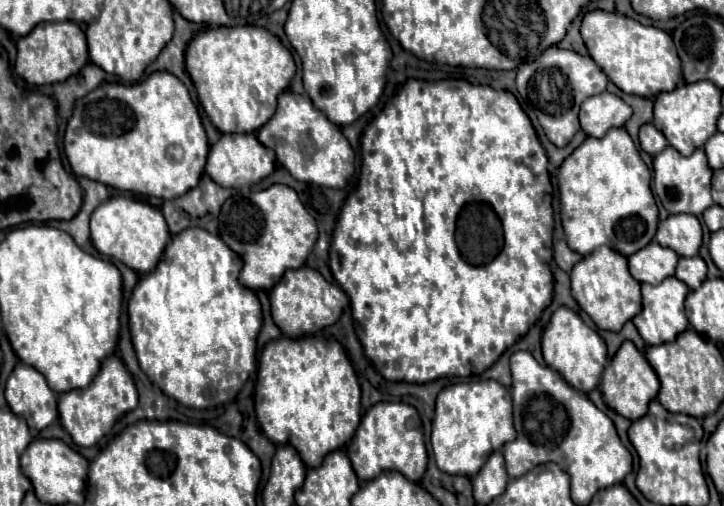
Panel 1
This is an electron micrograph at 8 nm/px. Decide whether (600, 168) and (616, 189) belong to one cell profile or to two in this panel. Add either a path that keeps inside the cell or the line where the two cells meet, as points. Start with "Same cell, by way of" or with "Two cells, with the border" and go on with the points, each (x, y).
Same cell, by way of (612, 175)

